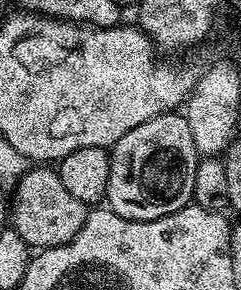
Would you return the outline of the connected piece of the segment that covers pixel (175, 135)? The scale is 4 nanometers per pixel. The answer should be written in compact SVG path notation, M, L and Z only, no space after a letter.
M167 112L158 118L134 126L110 149L110 182L108 183L107 207L127 220L157 220L166 214L182 210L192 200L194 194L194 174L198 163L198 153L194 138L190 138L190 126L179 112Z

